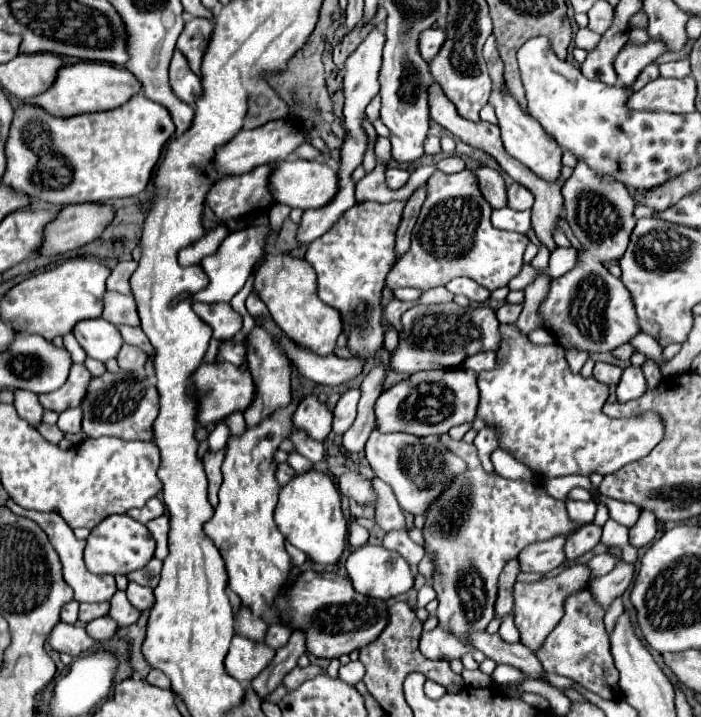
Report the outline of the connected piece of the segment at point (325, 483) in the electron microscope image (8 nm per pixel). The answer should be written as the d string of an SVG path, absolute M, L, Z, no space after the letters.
M310 469L304 475L292 477L288 485L280 489L280 501L274 513L280 533L294 547L302 549L314 563L336 563L344 551L348 525L340 509L340 491L334 487L326 473Z

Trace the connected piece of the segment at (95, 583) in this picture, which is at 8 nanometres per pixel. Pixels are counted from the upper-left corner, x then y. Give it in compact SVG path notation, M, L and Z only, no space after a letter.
M8 501L6 507L8 507L10 511L14 511L16 515L24 515L24 517L36 521L36 523L44 529L44 533L48 535L52 547L54 547L56 553L60 555L64 581L74 589L74 599L76 599L78 603L102 603L102 601L110 601L110 597L116 593L116 581L114 581L114 577L112 577L112 575L94 575L94 573L90 573L90 571L86 569L86 565L84 565L84 557L82 557L86 541L76 539L74 533L72 533L72 529L62 521L60 515L56 515L56 513L28 511L28 509L22 509L20 505L16 505L14 501Z

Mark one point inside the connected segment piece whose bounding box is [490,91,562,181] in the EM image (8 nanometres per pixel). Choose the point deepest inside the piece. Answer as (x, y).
(524, 138)

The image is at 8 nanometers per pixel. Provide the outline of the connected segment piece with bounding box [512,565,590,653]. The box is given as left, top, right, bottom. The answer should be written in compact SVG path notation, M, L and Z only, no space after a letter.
M572 565L564 569L560 575L550 579L540 579L536 583L516 583L514 585L514 623L520 631L520 641L528 645L534 653L544 643L544 637L556 627L560 617L564 615L564 599L576 589L584 589L588 585L590 571L586 565Z

